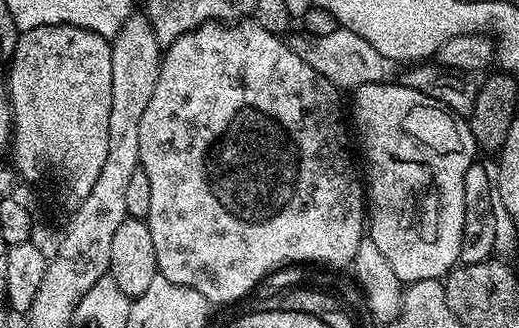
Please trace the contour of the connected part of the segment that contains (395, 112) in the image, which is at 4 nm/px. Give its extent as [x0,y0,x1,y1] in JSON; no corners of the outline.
[353,79,477,283]

